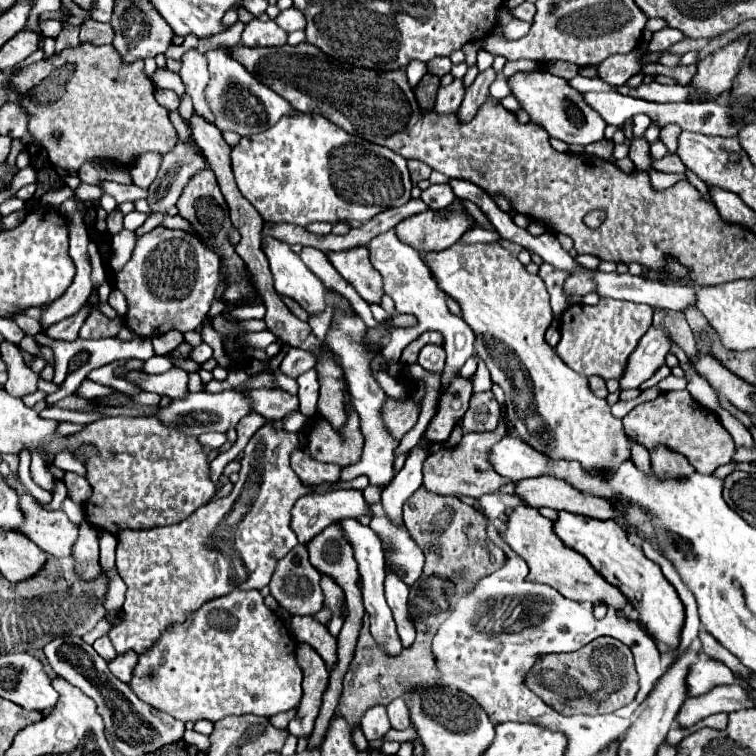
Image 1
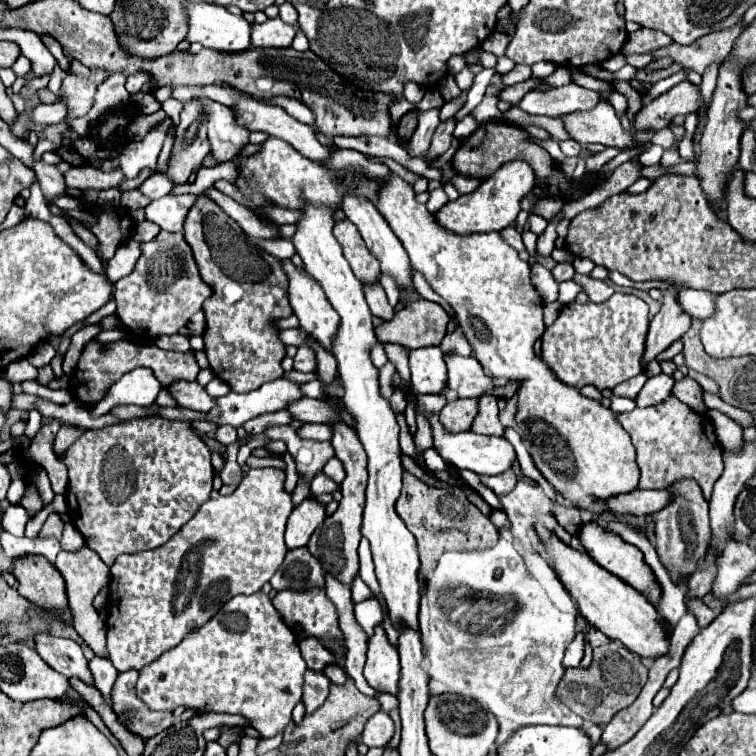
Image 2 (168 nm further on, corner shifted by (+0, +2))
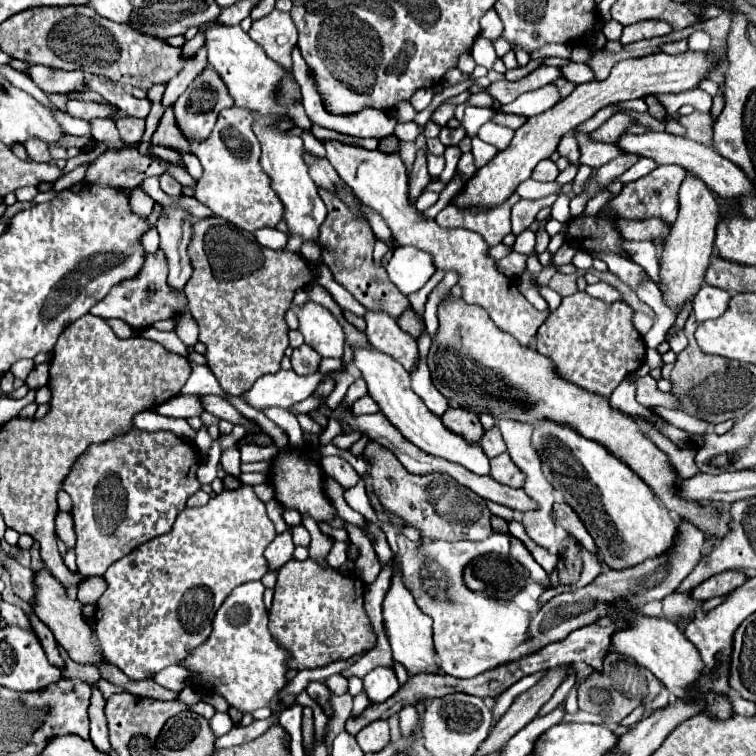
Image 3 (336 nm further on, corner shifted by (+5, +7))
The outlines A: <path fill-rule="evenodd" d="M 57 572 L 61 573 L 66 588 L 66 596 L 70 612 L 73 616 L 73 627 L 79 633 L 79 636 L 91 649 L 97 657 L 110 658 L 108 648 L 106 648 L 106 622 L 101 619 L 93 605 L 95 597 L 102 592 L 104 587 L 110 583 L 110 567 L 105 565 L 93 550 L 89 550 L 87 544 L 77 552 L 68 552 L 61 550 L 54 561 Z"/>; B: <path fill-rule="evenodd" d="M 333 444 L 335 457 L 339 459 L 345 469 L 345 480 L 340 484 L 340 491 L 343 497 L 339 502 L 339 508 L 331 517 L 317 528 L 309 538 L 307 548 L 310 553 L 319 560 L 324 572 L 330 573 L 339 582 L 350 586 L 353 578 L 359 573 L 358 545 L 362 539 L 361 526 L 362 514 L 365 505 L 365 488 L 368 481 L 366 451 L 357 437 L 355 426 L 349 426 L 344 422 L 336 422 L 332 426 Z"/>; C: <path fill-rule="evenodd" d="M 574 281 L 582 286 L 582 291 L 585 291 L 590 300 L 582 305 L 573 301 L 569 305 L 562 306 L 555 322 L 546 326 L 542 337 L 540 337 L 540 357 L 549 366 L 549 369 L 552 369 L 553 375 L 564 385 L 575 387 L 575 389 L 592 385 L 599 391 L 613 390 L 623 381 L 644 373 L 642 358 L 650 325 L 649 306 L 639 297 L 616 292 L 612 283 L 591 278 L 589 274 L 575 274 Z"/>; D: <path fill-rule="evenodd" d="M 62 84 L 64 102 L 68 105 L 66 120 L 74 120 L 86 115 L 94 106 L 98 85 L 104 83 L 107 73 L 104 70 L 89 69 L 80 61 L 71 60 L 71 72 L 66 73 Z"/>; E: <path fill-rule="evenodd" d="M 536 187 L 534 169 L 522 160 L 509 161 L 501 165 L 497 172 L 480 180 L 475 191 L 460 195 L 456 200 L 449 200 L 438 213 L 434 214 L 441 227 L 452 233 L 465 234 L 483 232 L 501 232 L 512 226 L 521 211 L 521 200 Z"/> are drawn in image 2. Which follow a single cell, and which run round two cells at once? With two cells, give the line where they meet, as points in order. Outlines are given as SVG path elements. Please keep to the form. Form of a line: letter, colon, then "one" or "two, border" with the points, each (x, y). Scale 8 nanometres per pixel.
A: one
B: one
C: two, border (615, 291), (608, 299), (602, 302), (589, 300)
D: one
E: one

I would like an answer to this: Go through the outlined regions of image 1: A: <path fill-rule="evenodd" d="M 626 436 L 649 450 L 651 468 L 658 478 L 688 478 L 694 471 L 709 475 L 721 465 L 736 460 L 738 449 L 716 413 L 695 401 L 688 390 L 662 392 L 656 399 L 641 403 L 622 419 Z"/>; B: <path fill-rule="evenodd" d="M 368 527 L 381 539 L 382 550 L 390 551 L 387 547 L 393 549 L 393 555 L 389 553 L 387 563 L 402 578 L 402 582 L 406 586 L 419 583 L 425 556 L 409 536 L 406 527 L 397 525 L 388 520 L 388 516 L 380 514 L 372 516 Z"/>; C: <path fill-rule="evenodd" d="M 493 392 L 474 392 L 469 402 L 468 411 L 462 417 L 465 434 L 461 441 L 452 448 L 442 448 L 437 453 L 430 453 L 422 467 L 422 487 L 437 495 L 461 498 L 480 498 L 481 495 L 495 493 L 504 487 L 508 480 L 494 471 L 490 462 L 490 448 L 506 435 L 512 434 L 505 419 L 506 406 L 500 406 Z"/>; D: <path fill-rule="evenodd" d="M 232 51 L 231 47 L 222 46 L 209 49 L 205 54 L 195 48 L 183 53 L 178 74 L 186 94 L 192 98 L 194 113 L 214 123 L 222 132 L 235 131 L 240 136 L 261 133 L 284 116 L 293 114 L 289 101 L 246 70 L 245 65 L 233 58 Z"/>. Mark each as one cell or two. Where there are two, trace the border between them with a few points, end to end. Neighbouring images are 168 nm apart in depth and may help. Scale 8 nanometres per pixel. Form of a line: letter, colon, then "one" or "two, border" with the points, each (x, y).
A: two, border (649, 450), (658, 444), (668, 446), (681, 453), (695, 470)
B: one
C: two, border (500, 406), (497, 424), (494, 429), (465, 432)
D: two, border (204, 54), (209, 78), (204, 86), (203, 94), (213, 115), (214, 122)

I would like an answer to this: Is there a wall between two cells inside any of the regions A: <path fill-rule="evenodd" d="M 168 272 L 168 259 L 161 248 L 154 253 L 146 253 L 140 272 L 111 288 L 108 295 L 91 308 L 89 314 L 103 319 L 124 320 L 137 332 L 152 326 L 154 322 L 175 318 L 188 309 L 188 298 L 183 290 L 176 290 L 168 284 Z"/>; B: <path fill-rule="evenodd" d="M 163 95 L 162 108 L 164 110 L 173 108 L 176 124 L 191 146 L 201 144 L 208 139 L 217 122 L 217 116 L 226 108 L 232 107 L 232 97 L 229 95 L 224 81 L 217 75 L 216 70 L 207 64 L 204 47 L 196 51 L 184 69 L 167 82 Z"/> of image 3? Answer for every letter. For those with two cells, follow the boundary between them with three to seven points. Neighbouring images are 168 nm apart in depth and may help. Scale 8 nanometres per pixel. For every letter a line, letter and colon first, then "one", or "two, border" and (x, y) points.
A: one
B: two, border (208, 65), (188, 84), (186, 89), (173, 103), (173, 107)

